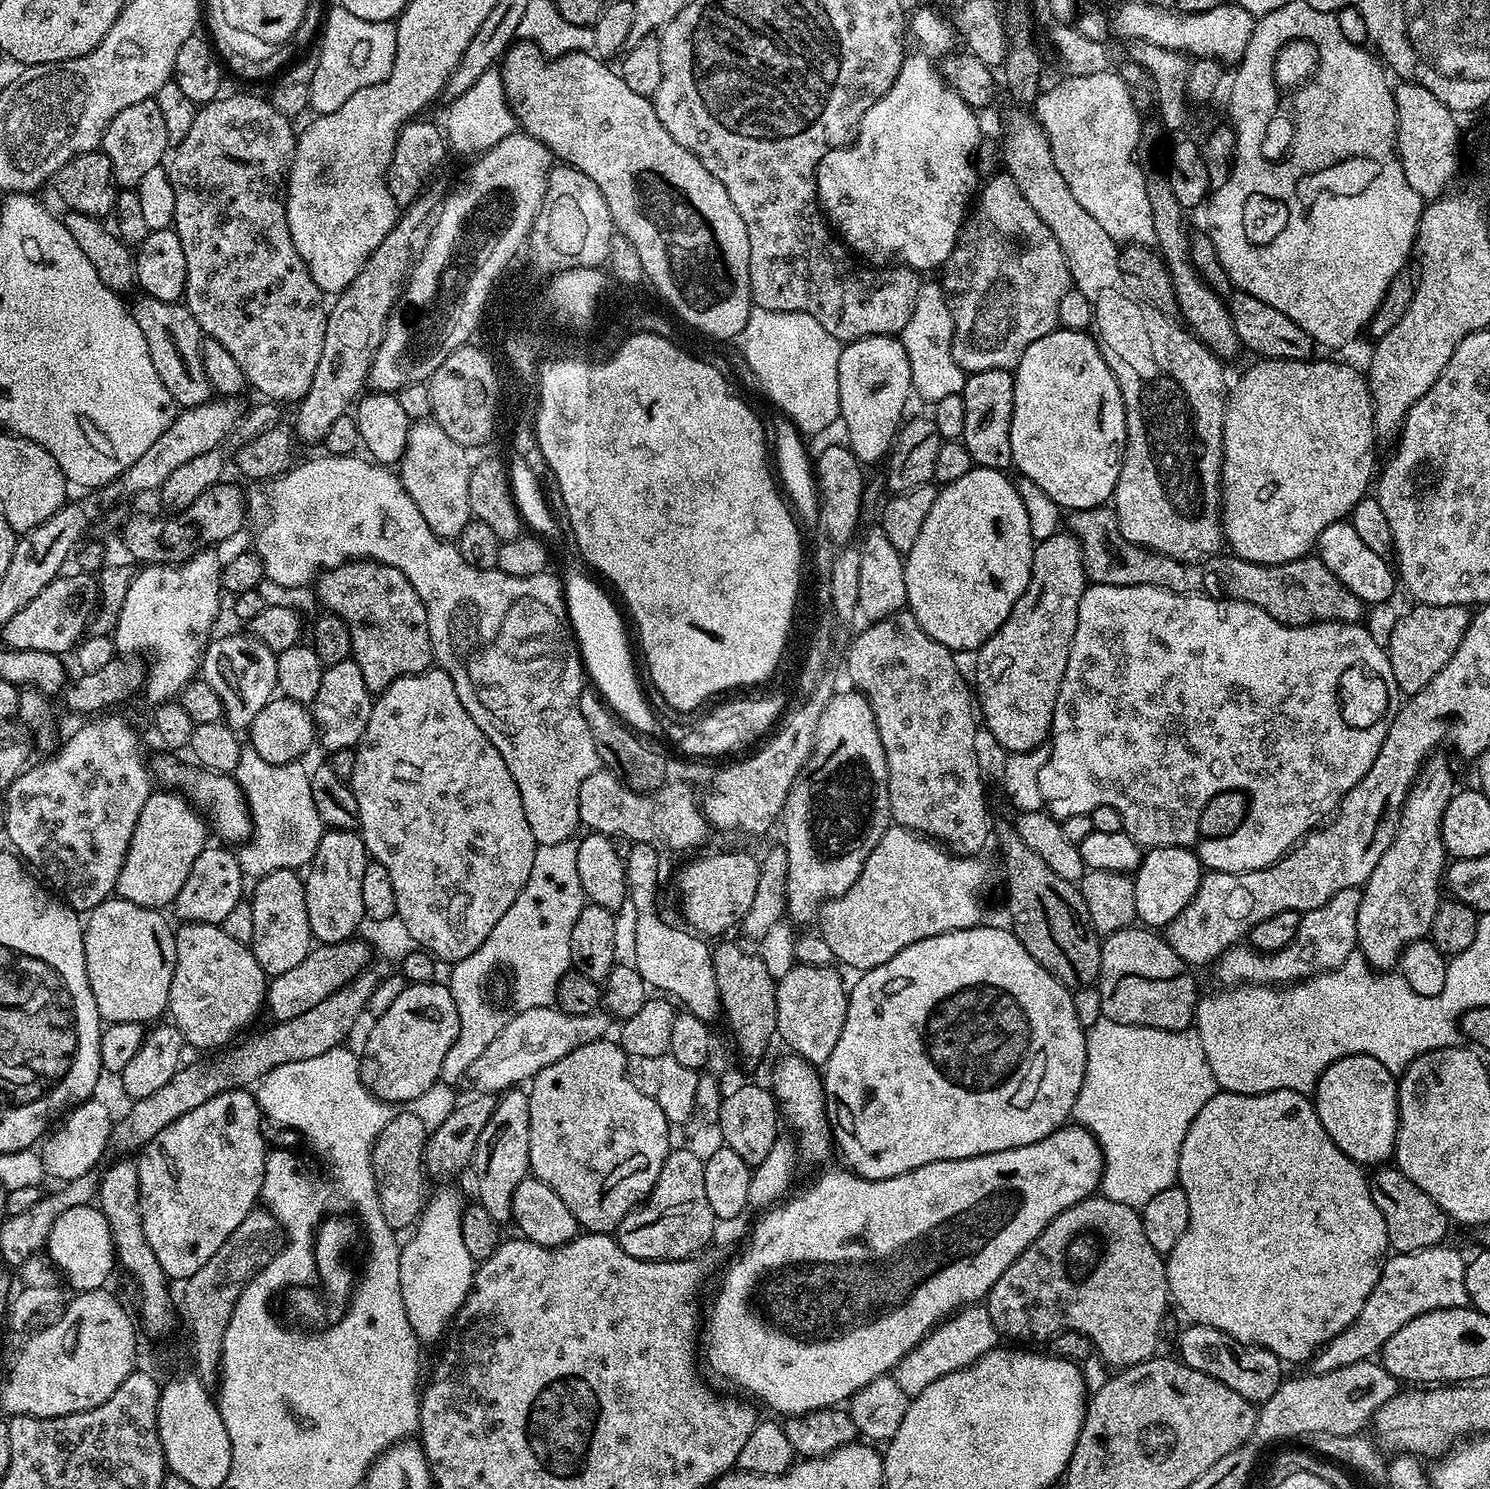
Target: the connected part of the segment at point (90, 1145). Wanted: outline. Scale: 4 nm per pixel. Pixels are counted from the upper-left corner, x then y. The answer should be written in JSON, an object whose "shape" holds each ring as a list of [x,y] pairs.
{"shape":[[[99,1098],[75,1105],[43,1137],[42,1143],[39,1145],[38,1151],[44,1163],[45,1173],[51,1179],[53,1176],[56,1182],[65,1182],[93,1171],[97,1167],[95,1164],[103,1158],[104,1151],[109,1151],[113,1123],[114,1115],[112,1116],[111,1110]]]}

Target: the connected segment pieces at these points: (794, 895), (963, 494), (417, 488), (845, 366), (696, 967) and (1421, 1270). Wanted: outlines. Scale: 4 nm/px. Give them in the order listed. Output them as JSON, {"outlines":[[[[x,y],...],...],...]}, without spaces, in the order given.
{"outlines":[[[[837,691],[826,706],[818,722],[812,752],[794,786],[790,786],[790,794],[784,803],[782,843],[789,855],[786,916],[796,924],[808,924],[811,920],[813,923],[824,901],[846,894],[846,890],[854,886],[858,874],[862,874],[866,866],[866,858],[870,858],[892,819],[886,752],[879,737],[874,710],[863,692],[851,691]]],[[[973,466],[966,474],[962,474],[962,478],[958,478],[958,482],[943,485],[937,491],[934,506],[930,506],[930,514],[926,514],[926,522],[922,522],[922,530],[918,530],[918,539],[914,541],[914,546],[904,556],[904,577],[906,578],[906,598],[908,599],[907,611],[912,612],[918,625],[930,638],[934,638],[936,642],[948,647],[955,654],[961,654],[961,652],[972,654],[979,650],[1000,629],[1002,622],[1006,622],[1010,610],[1014,610],[1014,602],[1018,602],[1018,598],[1022,598],[1022,594],[1030,582],[1032,550],[1034,547],[1032,531],[1030,530],[1030,514],[1026,514],[1026,506],[1022,506],[1022,494],[1018,494],[1016,480],[1013,477],[1008,477],[1008,475],[1007,471],[999,472],[993,468]]],[[[417,420],[409,427],[408,445],[403,458],[398,465],[398,475],[406,494],[414,498],[418,510],[422,510],[422,518],[426,518],[426,524],[434,530],[434,534],[441,538],[459,537],[461,530],[468,525],[472,516],[470,510],[470,474],[472,473],[473,461],[468,460],[469,449],[462,447],[450,434],[446,434],[436,425],[435,420]]],[[[867,336],[861,340],[845,343],[838,358],[838,386],[840,387],[840,417],[846,422],[847,447],[852,449],[861,465],[876,464],[887,457],[896,433],[905,419],[904,407],[908,396],[913,395],[910,378],[910,358],[896,336]]],[[[636,842],[632,844],[626,858],[630,908],[632,904],[636,911],[636,921],[632,924],[631,959],[649,989],[669,994],[677,1001],[680,999],[687,1012],[712,1022],[722,1012],[718,982],[712,965],[712,948],[709,941],[701,938],[695,931],[687,927],[675,928],[660,917],[660,912],[656,909],[656,895],[660,892],[660,856],[661,853],[652,844]]],[[[1423,1248],[1417,1252],[1392,1254],[1384,1261],[1374,1290],[1366,1298],[1366,1306],[1358,1310],[1358,1318],[1324,1345],[1310,1361],[1312,1372],[1329,1372],[1350,1366],[1359,1360],[1373,1359],[1390,1334],[1398,1334],[1406,1322],[1434,1310],[1469,1307],[1466,1294],[1466,1256],[1456,1248]]]]}

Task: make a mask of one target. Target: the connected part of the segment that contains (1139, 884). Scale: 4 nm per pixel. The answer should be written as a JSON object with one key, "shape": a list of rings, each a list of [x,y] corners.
{"shape":[[[1188,846],[1171,848],[1149,848],[1140,857],[1140,866],[1134,872],[1134,902],[1136,918],[1141,925],[1153,930],[1163,929],[1194,898],[1200,885],[1202,865],[1199,856]]]}

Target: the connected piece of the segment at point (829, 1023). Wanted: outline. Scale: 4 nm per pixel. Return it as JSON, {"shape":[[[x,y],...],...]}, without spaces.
{"shape":[[[793,963],[793,968],[776,980],[776,1036],[784,1039],[789,1053],[801,1056],[807,1064],[823,1066],[834,1054],[834,1046],[838,1043],[838,1034],[842,1034],[842,1026],[846,1022],[849,989],[844,988],[844,980],[829,965],[806,965]]]}

